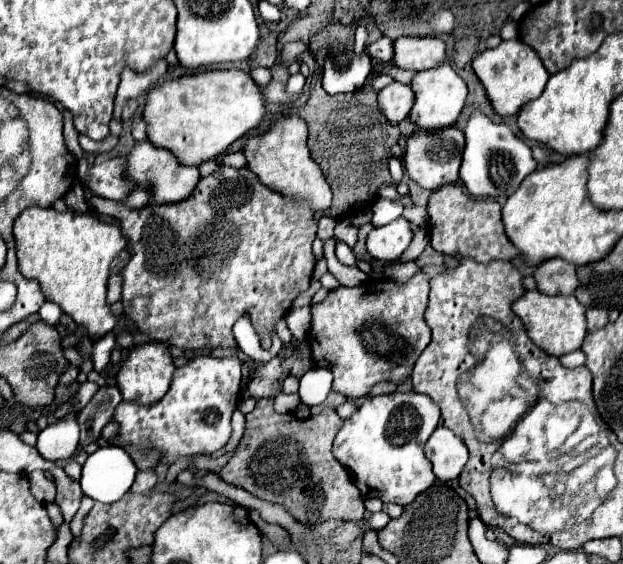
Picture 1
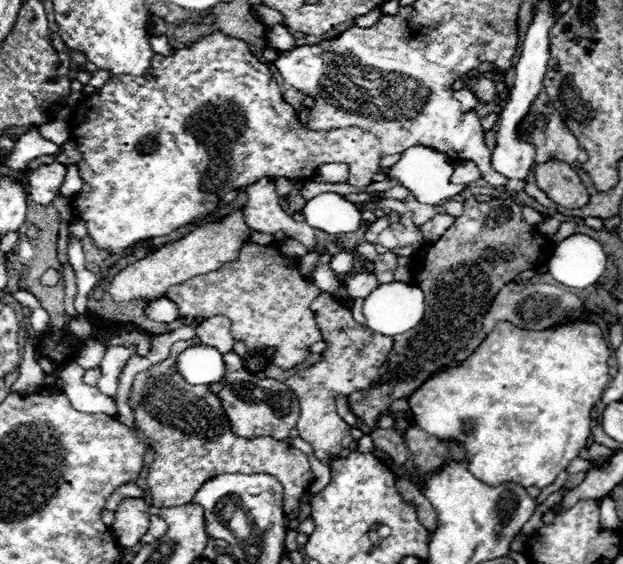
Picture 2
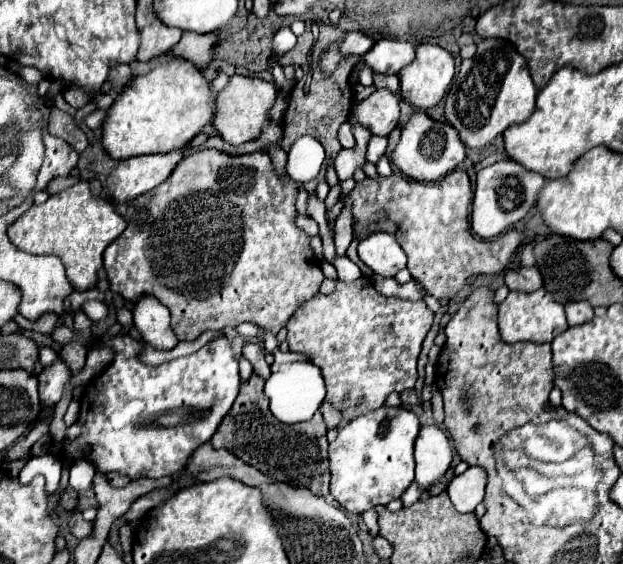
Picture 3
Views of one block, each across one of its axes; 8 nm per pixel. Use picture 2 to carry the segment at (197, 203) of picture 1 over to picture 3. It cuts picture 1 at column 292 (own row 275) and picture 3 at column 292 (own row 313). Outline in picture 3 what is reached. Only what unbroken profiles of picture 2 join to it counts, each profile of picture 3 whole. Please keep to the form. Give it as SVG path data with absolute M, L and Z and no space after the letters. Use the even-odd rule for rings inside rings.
M198 150L198 152L182 158L180 160L180 178L170 176L164 184L158 186L158 192L146 192L146 194L134 198L132 202L116 206L116 212L128 222L128 226L104 252L104 268L106 268L108 280L110 280L110 290L130 302L138 302L142 296L154 296L154 298L162 300L162 304L170 310L172 330L176 332L178 340L190 342L190 340L196 340L206 330L224 330L228 326L234 328L242 322L250 322L266 332L278 334L282 328L286 328L286 322L294 314L294 310L300 308L306 300L310 300L318 292L318 288L324 280L320 264L310 248L310 236L302 228L296 226L296 216L298 216L296 194L298 194L296 182L288 176L278 176L272 166L272 160L270 160L270 156L266 156L266 152L228 156L218 150Z

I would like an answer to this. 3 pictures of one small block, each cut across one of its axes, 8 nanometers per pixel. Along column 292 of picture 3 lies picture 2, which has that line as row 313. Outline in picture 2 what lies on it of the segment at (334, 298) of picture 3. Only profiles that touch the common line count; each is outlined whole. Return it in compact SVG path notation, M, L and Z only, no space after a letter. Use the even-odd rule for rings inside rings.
M322 292L322 296L316 298L310 308L316 314L316 324L320 328L322 340L326 342L326 350L316 364L298 370L286 380L286 384L296 392L300 402L300 418L296 422L300 438L312 446L318 460L330 462L332 456L336 456L340 450L348 448L350 442L354 442L350 434L352 428L336 412L336 396L340 394L348 398L354 392L378 384L382 374L388 372L384 362L388 358L388 352L392 350L394 340L390 336L376 334L370 328L356 324L352 312L336 302L328 292Z

